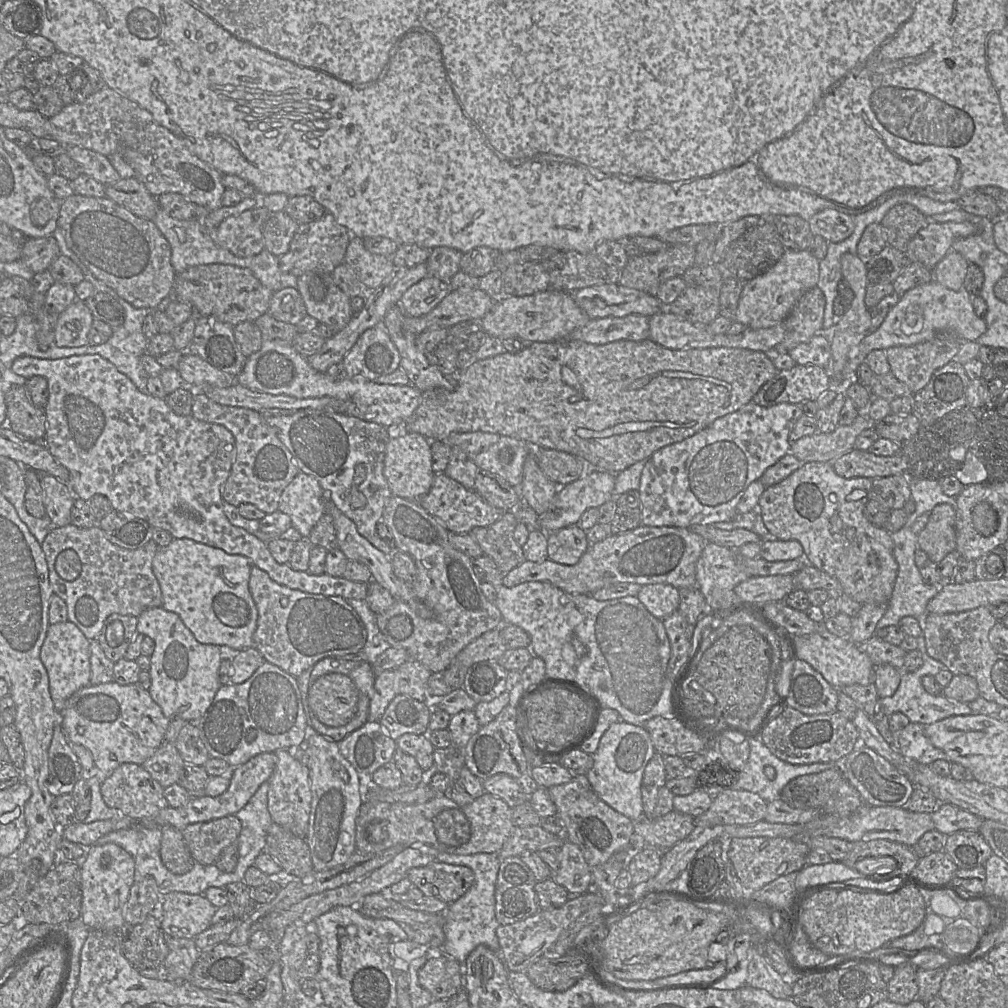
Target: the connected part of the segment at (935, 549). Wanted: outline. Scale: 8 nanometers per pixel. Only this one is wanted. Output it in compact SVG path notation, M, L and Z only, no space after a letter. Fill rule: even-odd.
M948 503L936 505L930 512L926 526L917 534L918 547L938 564L947 554L956 550L956 510Z

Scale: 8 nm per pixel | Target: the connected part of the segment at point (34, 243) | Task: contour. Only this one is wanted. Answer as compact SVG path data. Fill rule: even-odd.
M53 235L41 238L28 238L21 247L20 259L34 274L45 271L61 255Z

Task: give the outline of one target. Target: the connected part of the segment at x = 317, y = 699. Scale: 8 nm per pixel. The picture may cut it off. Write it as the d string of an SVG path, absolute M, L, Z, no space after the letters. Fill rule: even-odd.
M340 673L325 674L308 690L309 706L326 726L347 724L357 711L359 692L350 677Z

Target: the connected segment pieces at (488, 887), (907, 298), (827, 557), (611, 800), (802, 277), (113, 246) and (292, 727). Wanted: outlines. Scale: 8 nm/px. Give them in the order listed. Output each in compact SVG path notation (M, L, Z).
M440 852L436 861L448 864L467 866L474 872L474 881L469 890L456 901L450 903L445 912L445 942L442 946L444 954L462 965L468 955L478 946L485 945L492 951L500 953L500 944L496 930L500 925L495 914L495 889L500 868L498 853L477 853L457 855Z
M935 280L908 290L889 311L881 326L860 342L845 367L845 385L856 379L859 366L876 349L911 346L933 339L938 333L955 333L962 341L976 341L987 330L986 321L976 315L972 297L965 289L954 291Z
M809 462L804 463L796 471L790 474L787 478L781 482L767 487L758 502L758 511L762 516L763 522L769 531L769 534L772 539L789 541L795 540L798 541L804 550L804 559L806 563L815 566L816 568L825 571L829 575L835 577L841 584L842 593L848 595L850 598L860 603L861 605L866 603L875 603L875 604L888 604L895 585L898 564L893 555L893 541L891 538L891 533L888 532L884 527L877 527L870 523L865 515L864 508L868 500L871 498L871 488L872 480L865 477L856 477L856 478L844 478L839 476L832 463L826 462Z
M620 720L613 723L601 737L593 754L593 766L586 776L601 800L636 822L644 815L642 779L645 768L655 753L650 734L643 726Z
M785 250L769 271L744 283L734 315L735 322L742 323L747 329L770 328L783 323L798 299L817 286L819 263L820 260L809 250Z
M72 194L60 201L58 227L64 235L68 248L93 276L133 307L156 308L164 298L173 297L176 273L171 264L171 249L152 220L134 215L107 197Z
M265 661L245 682L221 685L209 709L196 722L210 757L223 759L235 768L261 753L298 748L309 734L311 727L304 712L296 678Z

